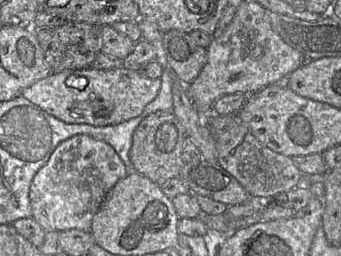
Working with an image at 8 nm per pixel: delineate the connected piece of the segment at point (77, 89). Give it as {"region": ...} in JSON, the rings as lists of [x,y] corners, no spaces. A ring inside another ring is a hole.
{"region":[[[88,67],[50,73],[47,77],[23,89],[20,94],[63,122],[107,126],[139,116],[157,96],[160,87],[160,78],[144,77],[138,70],[125,67],[113,69]]]}

